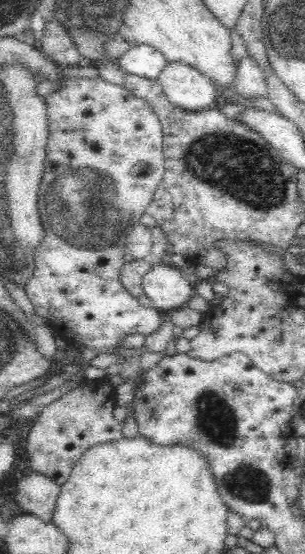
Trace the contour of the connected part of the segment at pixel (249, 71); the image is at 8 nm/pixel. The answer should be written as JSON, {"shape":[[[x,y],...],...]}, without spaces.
{"shape":[[[247,53],[237,64],[235,81],[233,83],[235,89],[238,89],[239,94],[243,98],[257,99],[257,97],[263,97],[265,78],[263,77],[263,70],[255,62],[255,58]]]}

